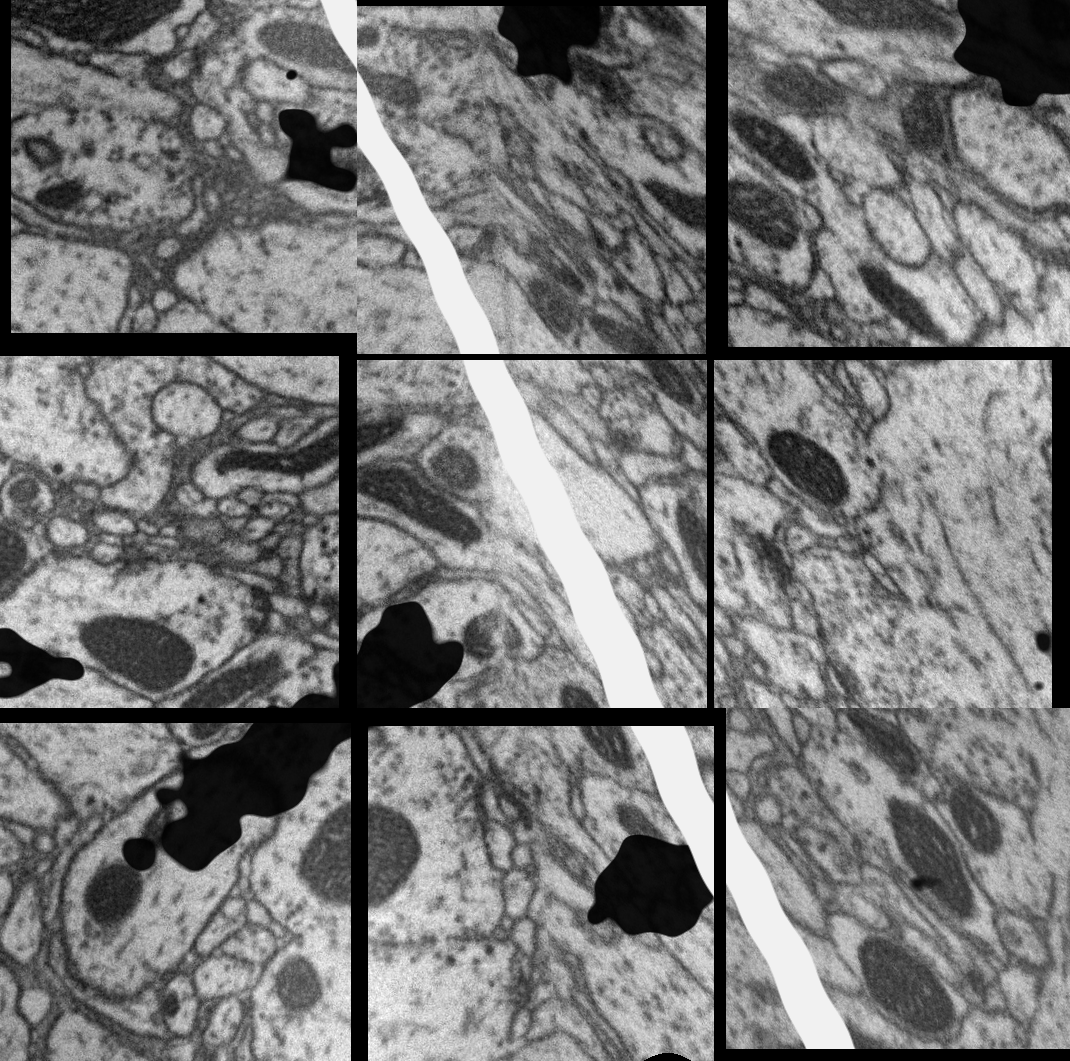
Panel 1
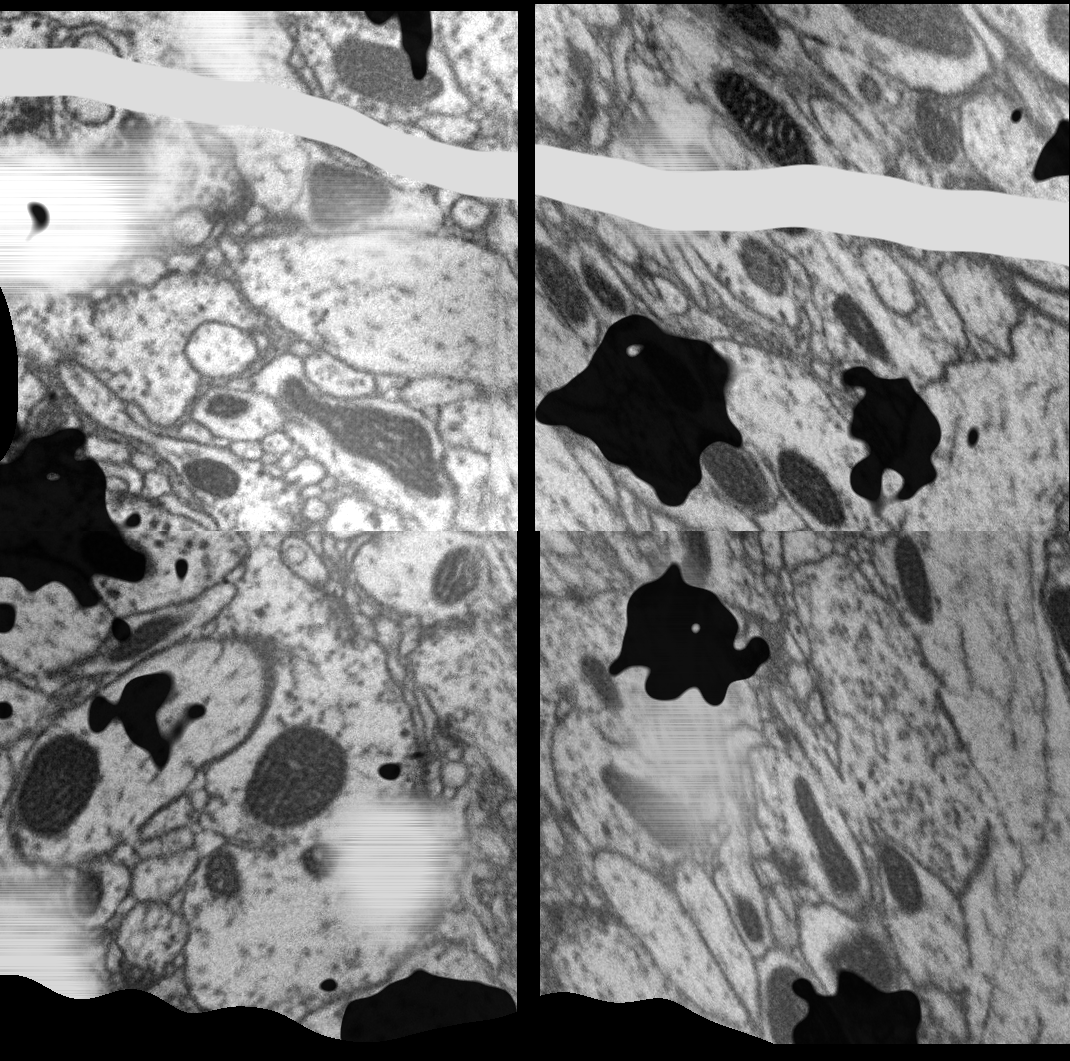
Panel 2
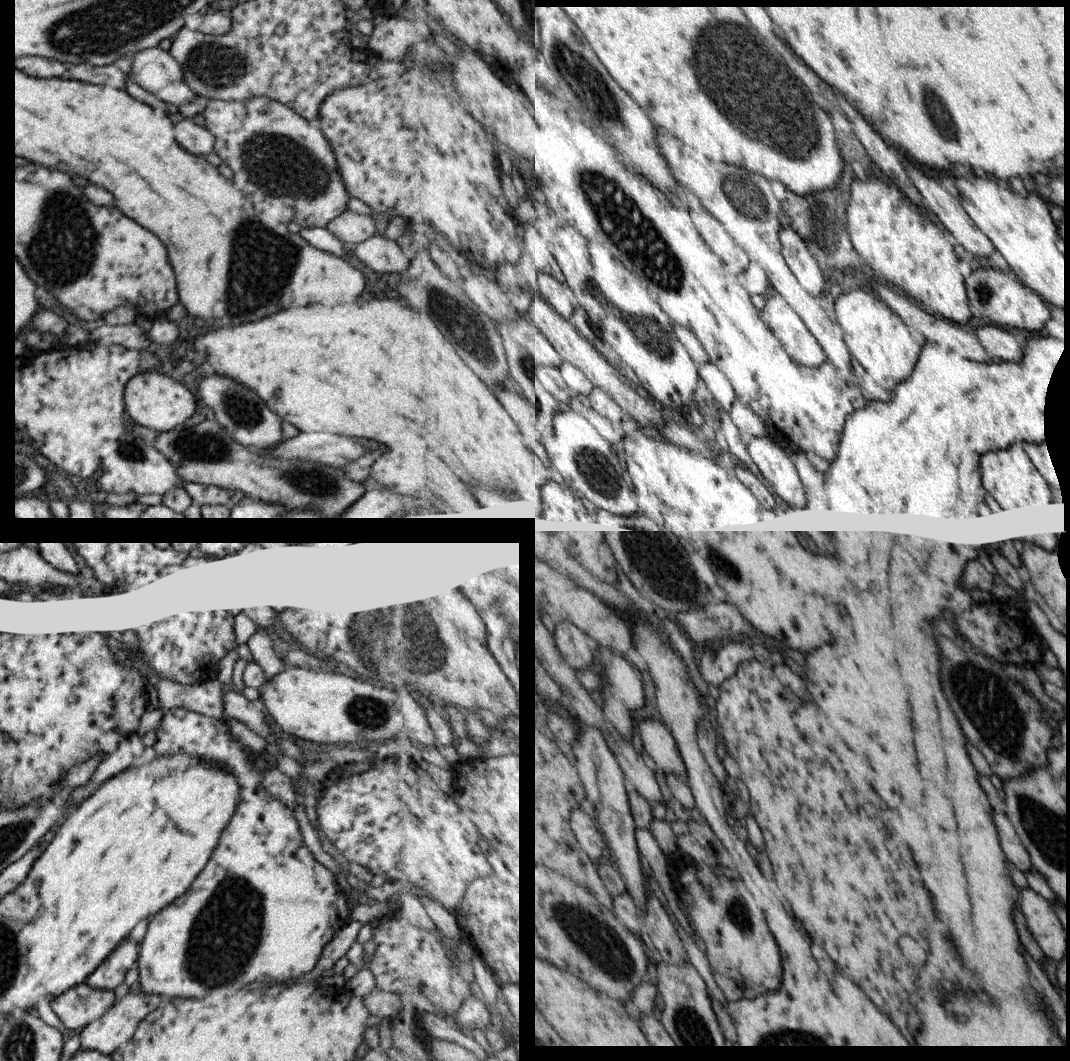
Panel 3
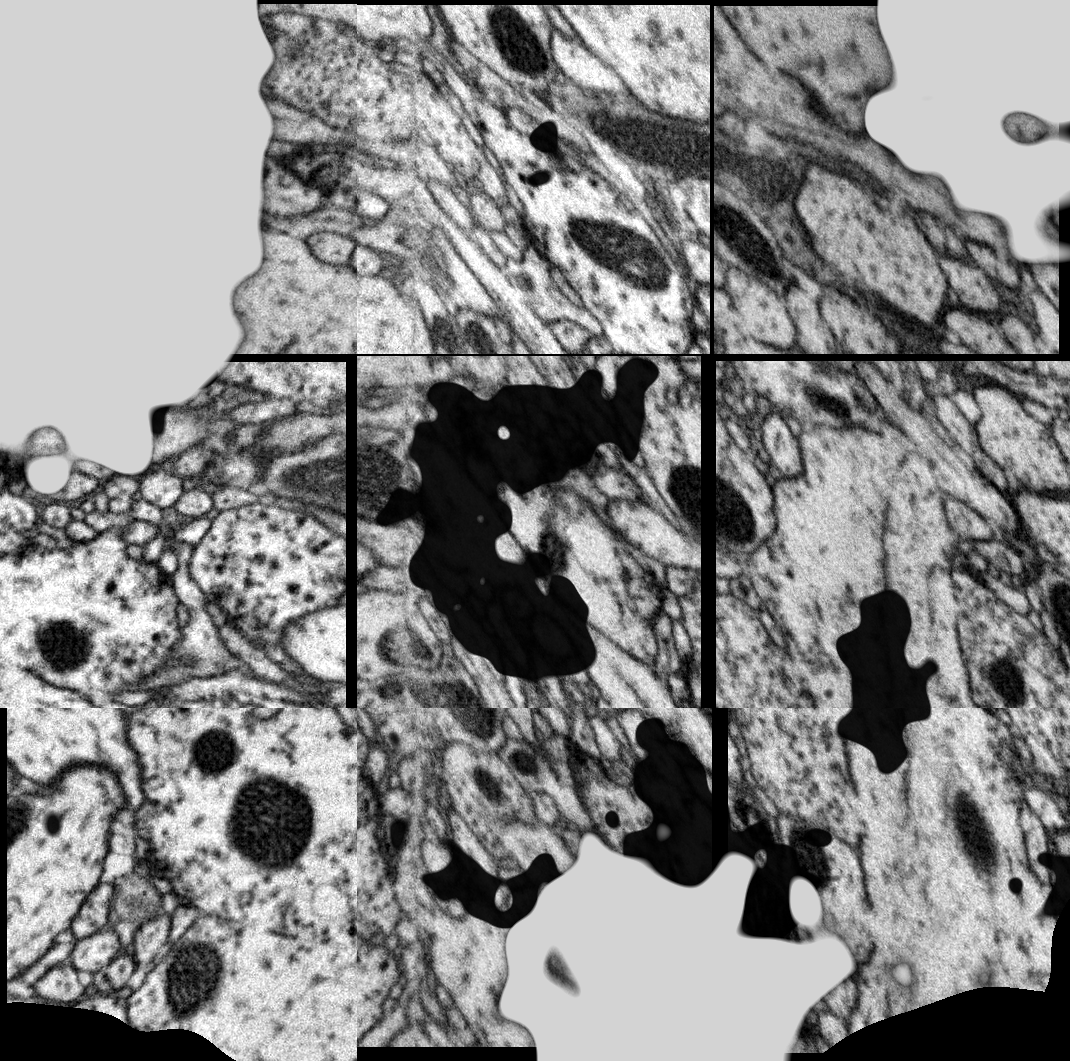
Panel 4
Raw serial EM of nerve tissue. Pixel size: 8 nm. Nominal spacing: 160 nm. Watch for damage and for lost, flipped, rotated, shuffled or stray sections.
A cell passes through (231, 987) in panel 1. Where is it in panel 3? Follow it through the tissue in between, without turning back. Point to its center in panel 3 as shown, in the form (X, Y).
(120, 1023)

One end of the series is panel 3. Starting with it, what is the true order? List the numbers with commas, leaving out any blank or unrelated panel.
3, 2, 1, 4

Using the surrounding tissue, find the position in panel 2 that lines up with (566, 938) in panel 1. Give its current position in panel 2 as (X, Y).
(489, 876)

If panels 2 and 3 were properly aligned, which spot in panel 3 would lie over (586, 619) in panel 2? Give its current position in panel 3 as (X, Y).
(483, 775)

